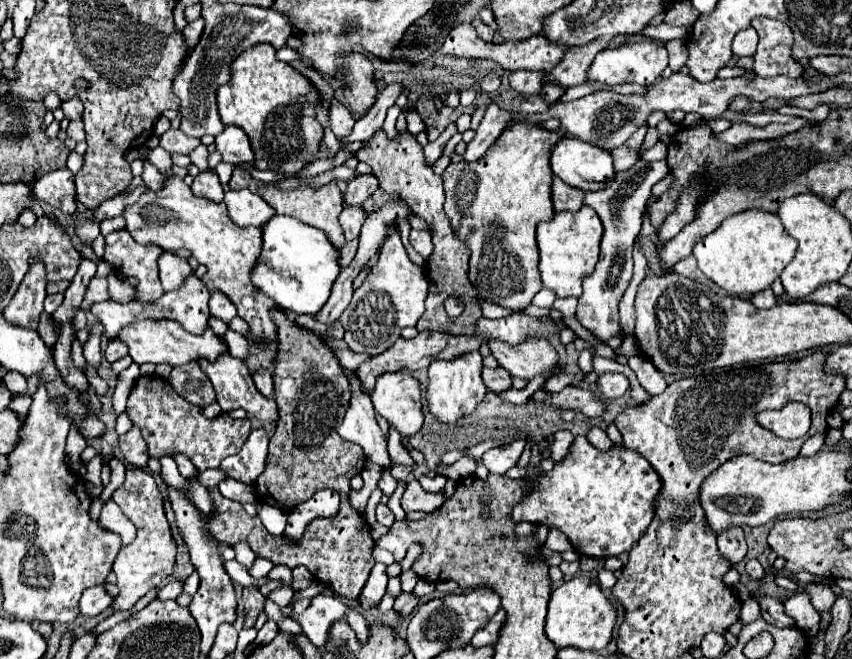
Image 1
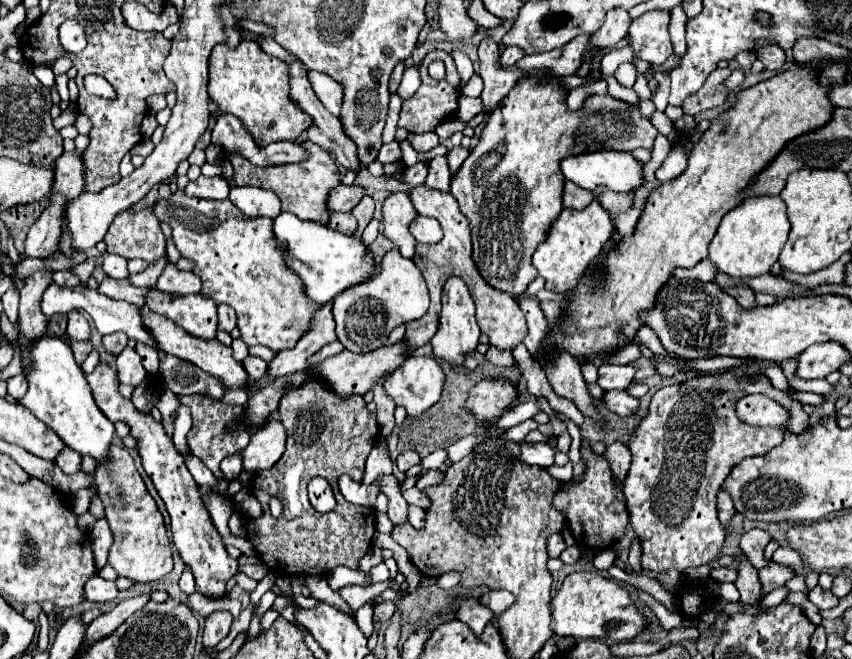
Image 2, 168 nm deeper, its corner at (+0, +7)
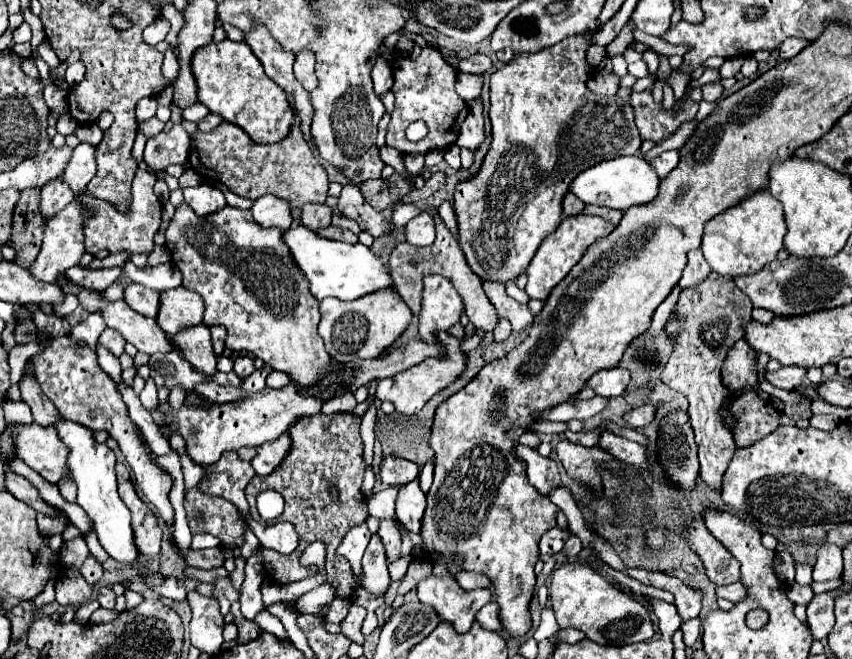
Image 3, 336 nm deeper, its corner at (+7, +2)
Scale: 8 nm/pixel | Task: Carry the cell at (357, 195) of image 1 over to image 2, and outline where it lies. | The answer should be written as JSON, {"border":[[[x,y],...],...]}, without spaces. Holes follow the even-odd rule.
{"border":[[[338,185],[328,193],[326,199],[326,207],[328,211],[352,211],[356,207],[356,203],[362,199],[364,191],[362,187],[356,185]]]}

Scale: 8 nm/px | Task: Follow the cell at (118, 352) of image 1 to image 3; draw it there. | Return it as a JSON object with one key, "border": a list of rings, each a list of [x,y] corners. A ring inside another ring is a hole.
{"border":[[[105,328],[101,338],[99,338],[99,344],[105,346],[107,350],[111,350],[115,356],[121,356],[123,354],[123,346],[125,346],[125,340],[119,332],[115,332],[113,328]]]}

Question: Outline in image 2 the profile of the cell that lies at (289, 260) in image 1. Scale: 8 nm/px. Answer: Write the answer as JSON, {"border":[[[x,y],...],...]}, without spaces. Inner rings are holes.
{"border":[[[280,213],[274,219],[274,233],[286,251],[288,267],[302,277],[306,295],[316,303],[324,305],[344,289],[366,283],[376,271],[374,255],[362,239],[334,231],[328,225],[302,221],[292,213]]]}

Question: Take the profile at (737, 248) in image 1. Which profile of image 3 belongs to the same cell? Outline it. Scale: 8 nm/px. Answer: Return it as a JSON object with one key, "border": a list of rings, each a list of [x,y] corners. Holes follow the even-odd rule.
{"border":[[[761,190],[709,220],[705,224],[701,250],[713,272],[731,278],[747,276],[759,272],[765,264],[777,258],[777,252],[783,248],[785,232],[787,226],[781,202],[775,200],[769,190]]]}

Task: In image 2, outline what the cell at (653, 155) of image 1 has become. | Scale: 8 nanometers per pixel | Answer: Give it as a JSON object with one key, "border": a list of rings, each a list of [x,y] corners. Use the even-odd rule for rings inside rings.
{"border":[[[530,73],[522,77],[510,93],[498,103],[490,113],[488,123],[484,125],[482,137],[468,159],[462,163],[458,175],[452,177],[450,191],[456,197],[462,215],[470,223],[474,263],[480,275],[496,289],[510,295],[522,295],[528,283],[538,275],[532,265],[532,253],[546,239],[552,223],[562,211],[562,193],[564,193],[564,175],[560,171],[562,159],[568,155],[592,153],[592,151],[634,151],[638,147],[650,149],[654,145],[658,131],[652,123],[640,113],[638,107],[624,103],[620,99],[606,95],[590,95],[582,109],[570,111],[566,105],[566,89],[558,77],[544,73]]]}

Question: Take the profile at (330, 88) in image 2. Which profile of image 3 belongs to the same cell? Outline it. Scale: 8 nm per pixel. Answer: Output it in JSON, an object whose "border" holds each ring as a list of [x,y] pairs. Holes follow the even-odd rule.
{"border":[[[301,50],[295,56],[295,78],[303,84],[303,88],[307,92],[313,92],[313,88],[317,88],[317,76],[315,76],[315,56],[309,50]]]}

